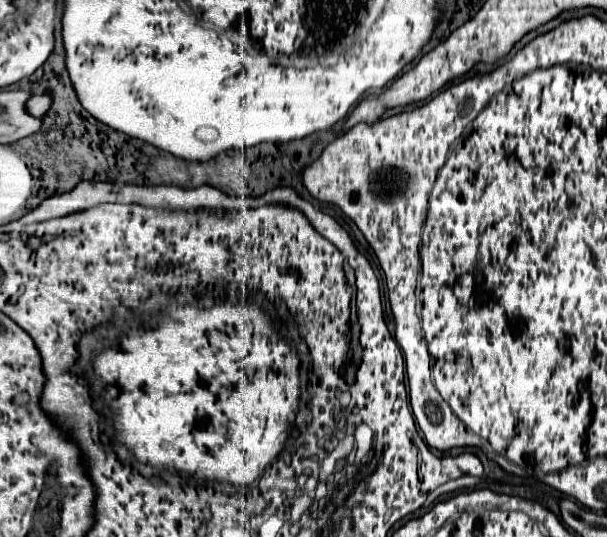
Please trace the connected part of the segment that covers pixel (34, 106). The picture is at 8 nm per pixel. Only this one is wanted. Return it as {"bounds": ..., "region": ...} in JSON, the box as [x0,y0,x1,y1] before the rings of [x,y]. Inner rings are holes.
{"bounds":[27,94,51,116],"region":[[[47,94],[43,96],[31,96],[27,100],[27,112],[33,114],[33,116],[43,116],[51,106],[51,98]]]}

